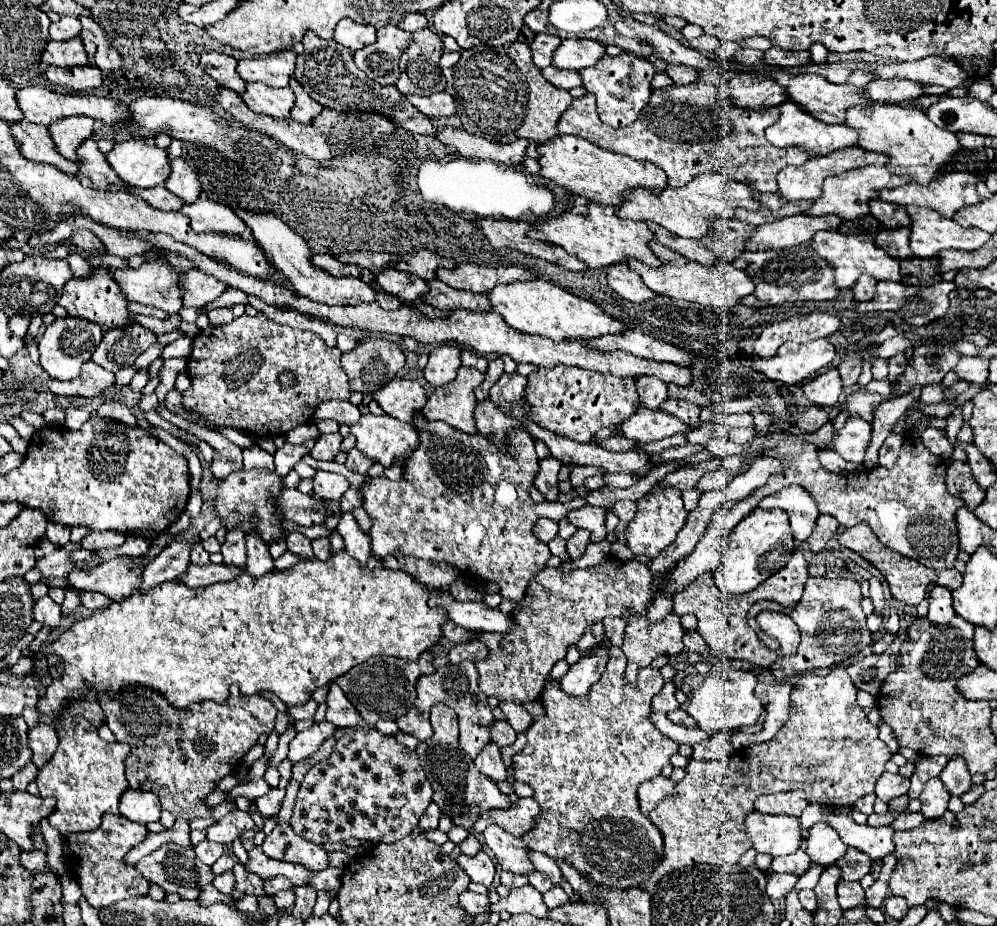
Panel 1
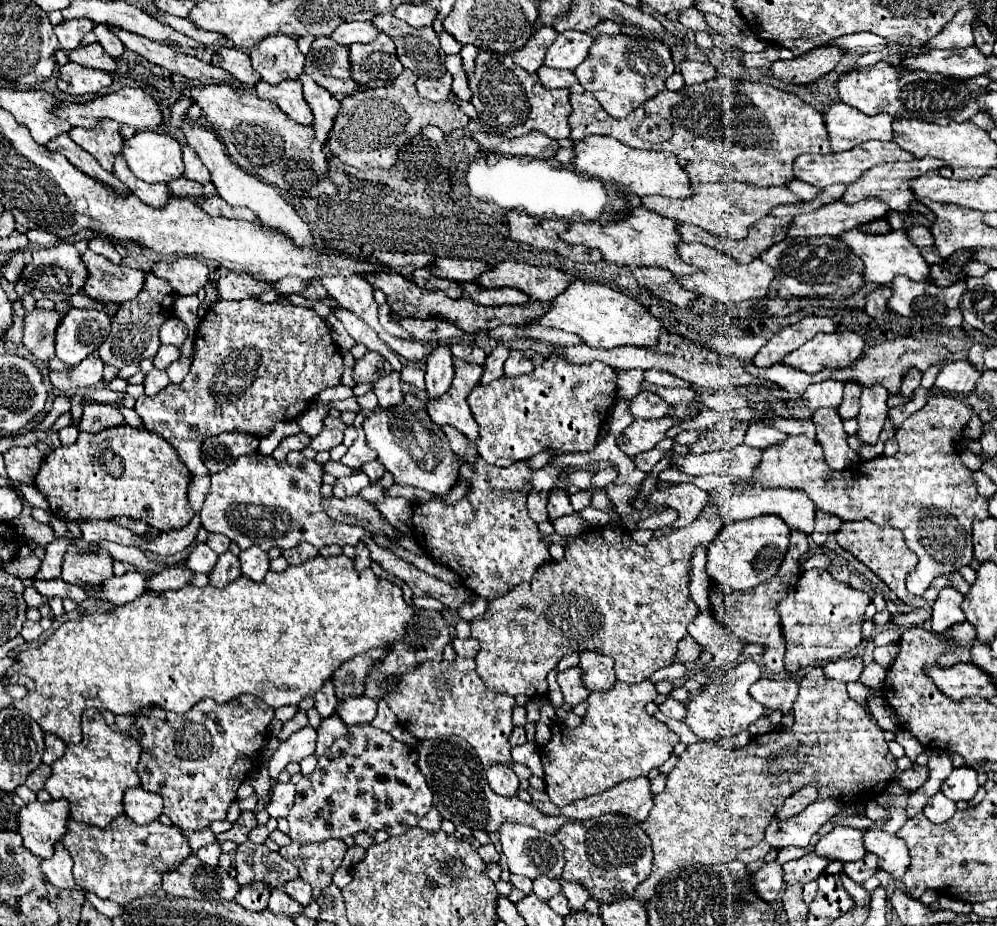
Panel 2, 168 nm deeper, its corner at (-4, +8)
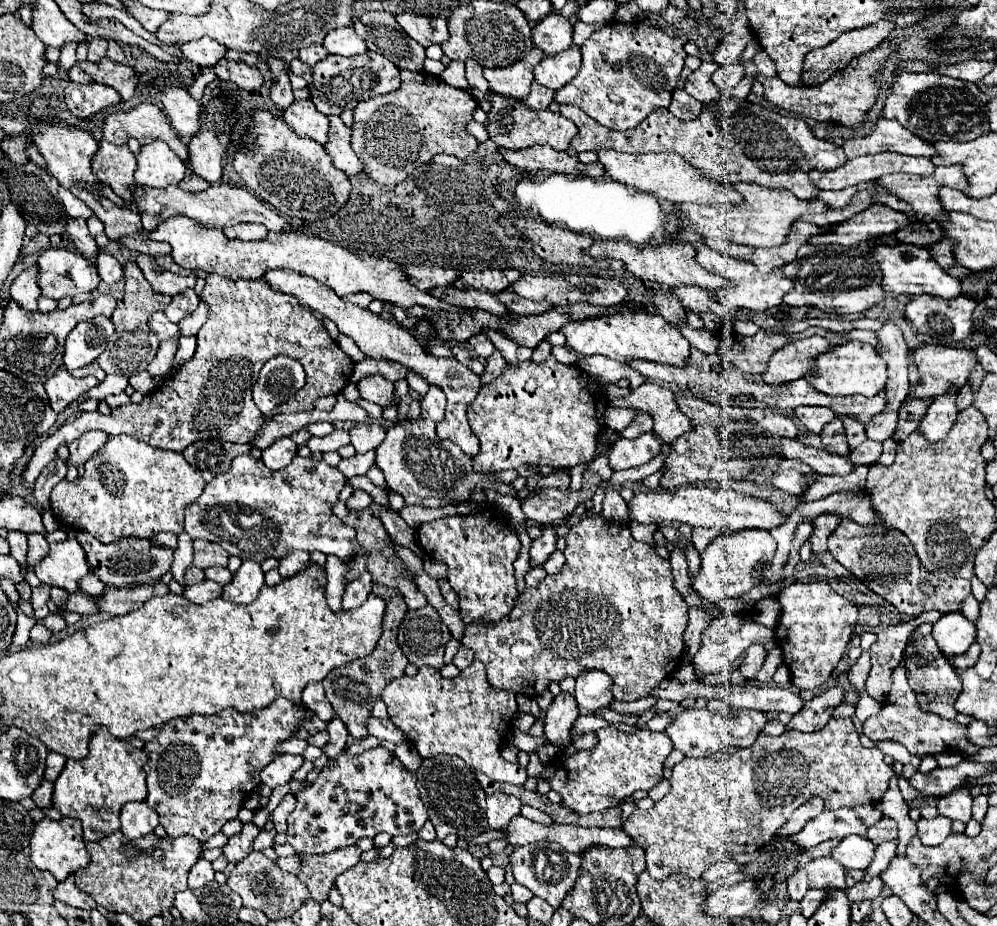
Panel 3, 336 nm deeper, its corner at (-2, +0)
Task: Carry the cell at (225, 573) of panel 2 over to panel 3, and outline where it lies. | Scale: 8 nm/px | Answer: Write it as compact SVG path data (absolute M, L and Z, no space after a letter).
M204 580L200 584L186 586L186 592L182 596L186 596L194 604L204 604L204 602L210 602L214 598L220 598L222 596L222 586L218 582Z

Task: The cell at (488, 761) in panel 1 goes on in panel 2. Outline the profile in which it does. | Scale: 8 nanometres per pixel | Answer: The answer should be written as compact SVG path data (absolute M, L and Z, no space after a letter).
M498 764L498 766L492 766L486 770L486 776L488 776L488 784L490 788L500 794L500 796L516 796L518 794L518 776L514 774L514 770L510 766L504 766L504 764Z

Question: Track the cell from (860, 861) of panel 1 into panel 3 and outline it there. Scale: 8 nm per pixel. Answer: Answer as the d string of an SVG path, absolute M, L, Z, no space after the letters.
M880 876L872 878L870 882L856 882L852 888L846 890L846 896L852 902L862 902L862 900L874 900L880 896L884 882L880 880Z

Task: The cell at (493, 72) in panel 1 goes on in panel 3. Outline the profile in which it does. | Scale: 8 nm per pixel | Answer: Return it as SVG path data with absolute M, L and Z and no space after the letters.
M492 92L488 96L488 102L490 102L488 122L484 126L488 130L490 140L500 148L522 150L522 148L530 148L536 144L550 144L556 150L566 150L570 146L570 140L576 136L576 124L566 120L560 112L532 110L530 106L526 106L524 100L504 96L498 92Z

